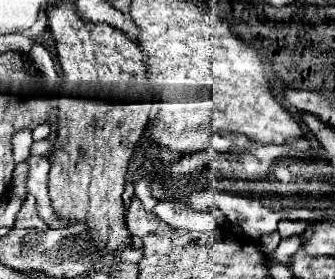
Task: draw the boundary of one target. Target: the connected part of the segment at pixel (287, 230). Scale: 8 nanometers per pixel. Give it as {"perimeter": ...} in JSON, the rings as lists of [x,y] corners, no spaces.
{"perimeter":[[[281,220],[278,223],[277,231],[281,238],[287,238],[294,235],[300,236],[310,224],[312,224],[312,222],[308,222],[308,224],[295,224],[293,221]]]}

